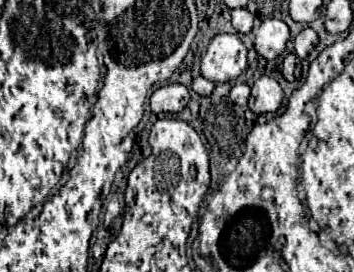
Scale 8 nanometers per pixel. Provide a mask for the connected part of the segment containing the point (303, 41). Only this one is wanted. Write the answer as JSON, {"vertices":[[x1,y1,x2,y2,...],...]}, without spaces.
{"vertices":[[305,28,305,30,301,30,299,34,297,34,297,38,295,38,295,54,303,60,303,58,307,58,309,56,309,52,317,46,317,42,319,42,319,38,317,38,317,32,315,30,311,30,311,28]]}

